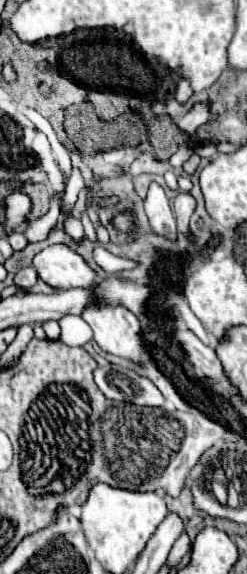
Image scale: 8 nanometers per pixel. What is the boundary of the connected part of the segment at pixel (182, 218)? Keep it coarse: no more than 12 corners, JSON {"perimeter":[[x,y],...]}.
{"perimeter":[[179,192],[173,200],[177,228],[191,242],[197,238],[189,232],[189,218],[195,210],[195,198]]}

